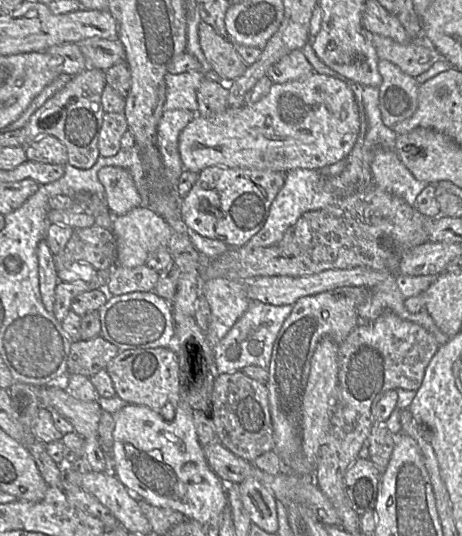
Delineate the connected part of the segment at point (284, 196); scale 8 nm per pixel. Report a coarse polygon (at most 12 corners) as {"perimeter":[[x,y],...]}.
{"perimeter":[[373,100],[344,171],[287,172],[263,227],[246,245],[285,240],[305,212],[373,184],[414,206],[429,183],[395,151]]}

